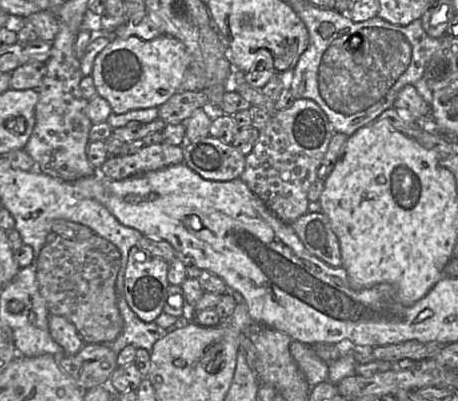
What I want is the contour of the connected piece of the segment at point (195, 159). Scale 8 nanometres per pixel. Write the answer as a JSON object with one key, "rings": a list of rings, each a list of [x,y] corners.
{"rings":[[[218,138],[185,141],[182,150],[183,162],[205,180],[231,181],[244,171],[245,156]]]}

